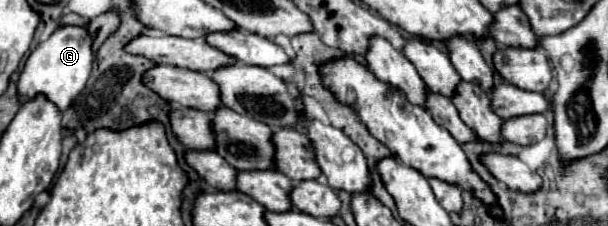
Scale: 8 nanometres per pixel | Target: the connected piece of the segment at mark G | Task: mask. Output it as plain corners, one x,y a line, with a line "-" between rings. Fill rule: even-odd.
58,26
54,34
48,40
40,42
26,60
26,66
18,80
18,94
28,94
28,98
34,98
36,94
46,94
48,100
52,100
60,110
66,110
90,78
94,64
92,44
94,40
86,26

